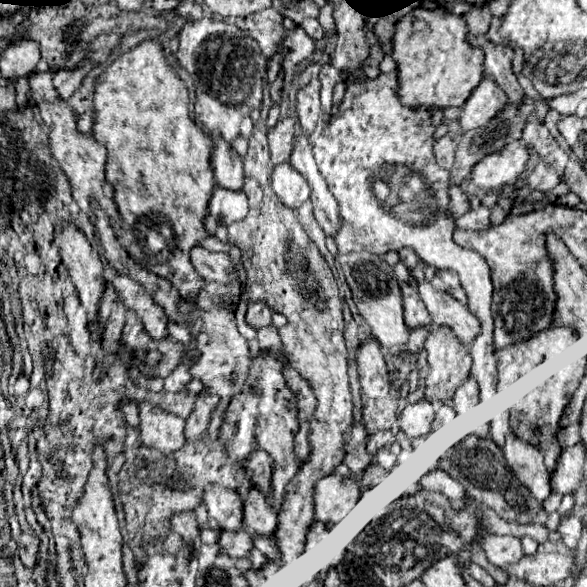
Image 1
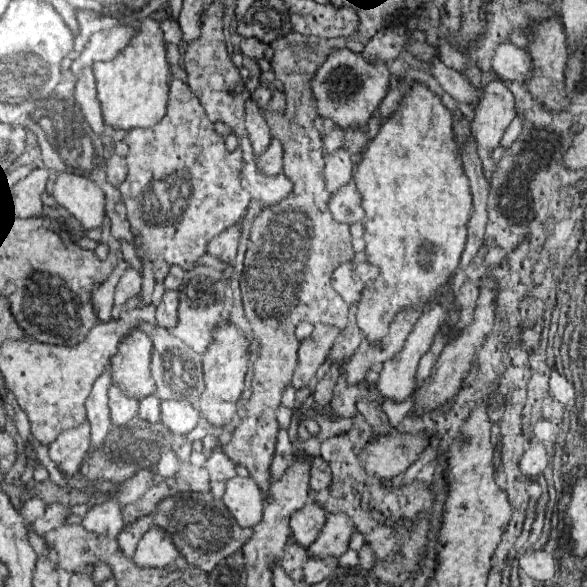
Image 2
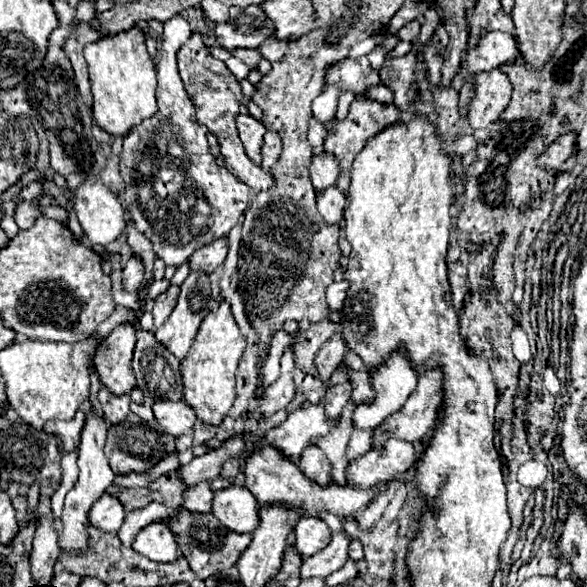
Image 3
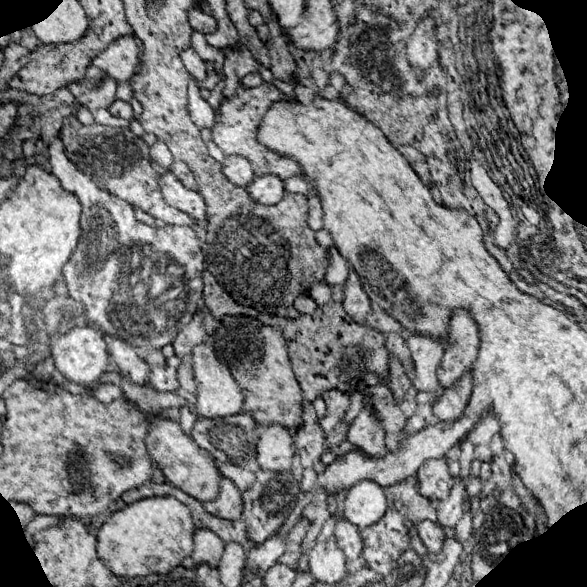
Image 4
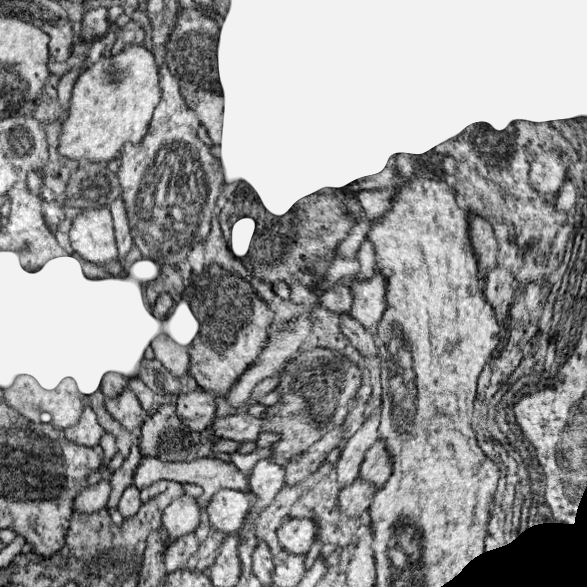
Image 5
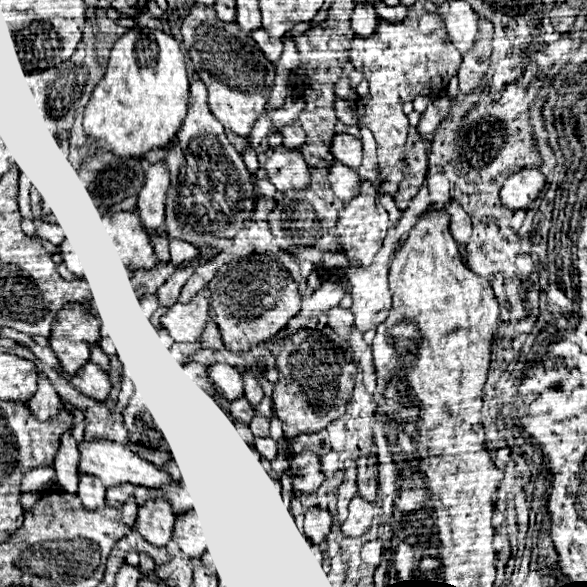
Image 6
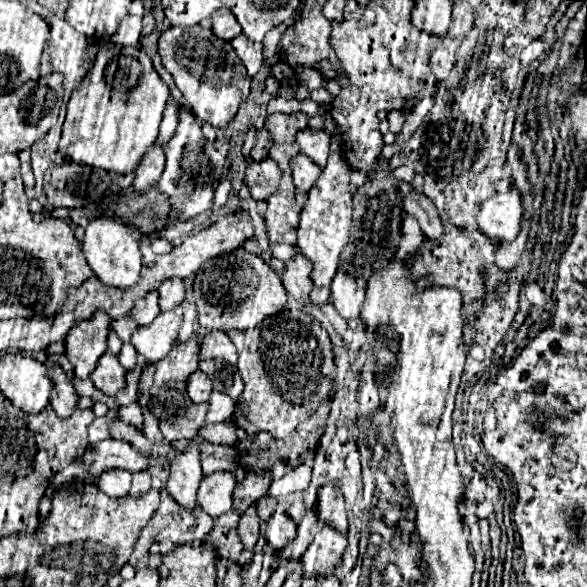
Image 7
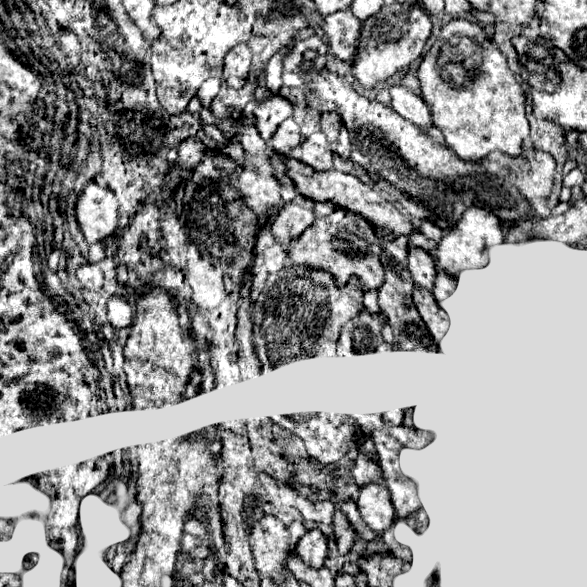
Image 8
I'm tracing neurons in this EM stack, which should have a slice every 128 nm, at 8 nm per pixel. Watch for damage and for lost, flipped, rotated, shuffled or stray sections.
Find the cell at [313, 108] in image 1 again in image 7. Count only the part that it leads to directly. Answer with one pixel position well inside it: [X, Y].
[263, 178]

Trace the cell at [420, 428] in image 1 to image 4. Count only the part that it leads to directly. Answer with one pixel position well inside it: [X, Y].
[275, 450]

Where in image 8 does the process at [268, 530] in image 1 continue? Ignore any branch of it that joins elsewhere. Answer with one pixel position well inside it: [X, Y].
[311, 549]

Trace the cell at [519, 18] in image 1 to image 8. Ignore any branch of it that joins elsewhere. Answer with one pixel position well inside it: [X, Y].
[582, 16]

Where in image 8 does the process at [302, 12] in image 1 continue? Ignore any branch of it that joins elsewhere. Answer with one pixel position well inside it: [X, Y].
[368, 2]

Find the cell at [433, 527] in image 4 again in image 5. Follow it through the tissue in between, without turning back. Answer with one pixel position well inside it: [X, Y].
[262, 560]

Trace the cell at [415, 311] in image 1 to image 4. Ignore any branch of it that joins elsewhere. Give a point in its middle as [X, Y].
[186, 377]

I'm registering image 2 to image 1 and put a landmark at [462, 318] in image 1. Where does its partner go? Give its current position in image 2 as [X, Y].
[122, 328]

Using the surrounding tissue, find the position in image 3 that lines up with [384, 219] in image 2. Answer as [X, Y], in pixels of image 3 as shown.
[376, 227]

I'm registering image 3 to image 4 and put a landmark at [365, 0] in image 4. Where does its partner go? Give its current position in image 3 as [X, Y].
[526, 99]

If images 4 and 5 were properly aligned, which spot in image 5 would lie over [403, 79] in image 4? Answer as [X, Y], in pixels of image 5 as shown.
[528, 174]

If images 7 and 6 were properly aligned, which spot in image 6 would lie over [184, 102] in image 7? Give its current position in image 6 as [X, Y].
[199, 91]

